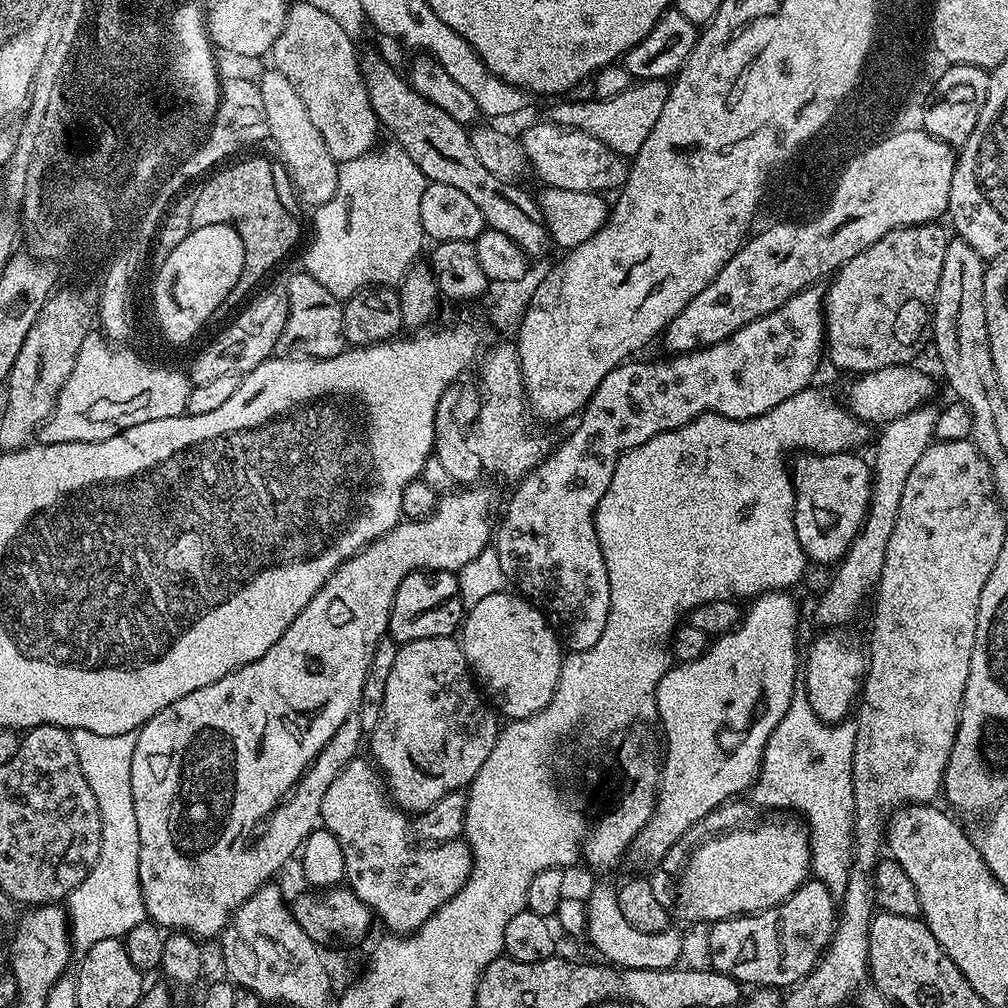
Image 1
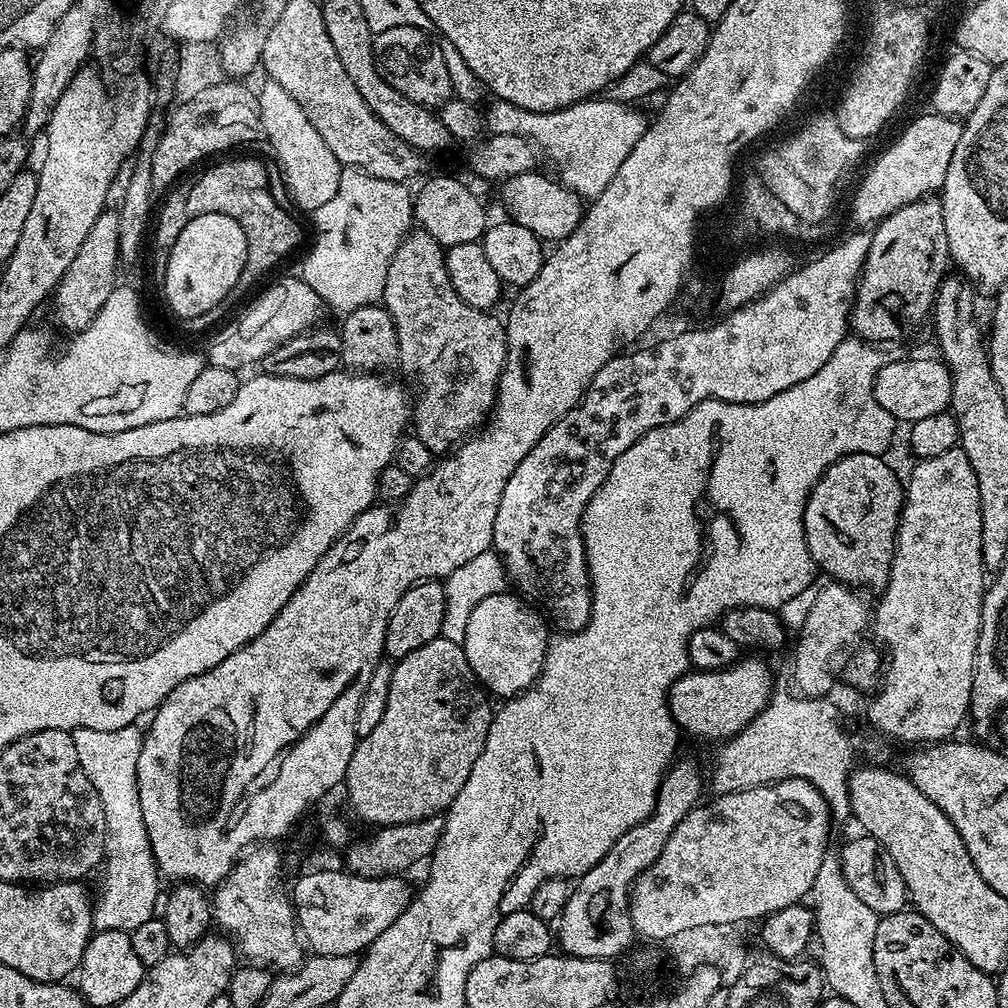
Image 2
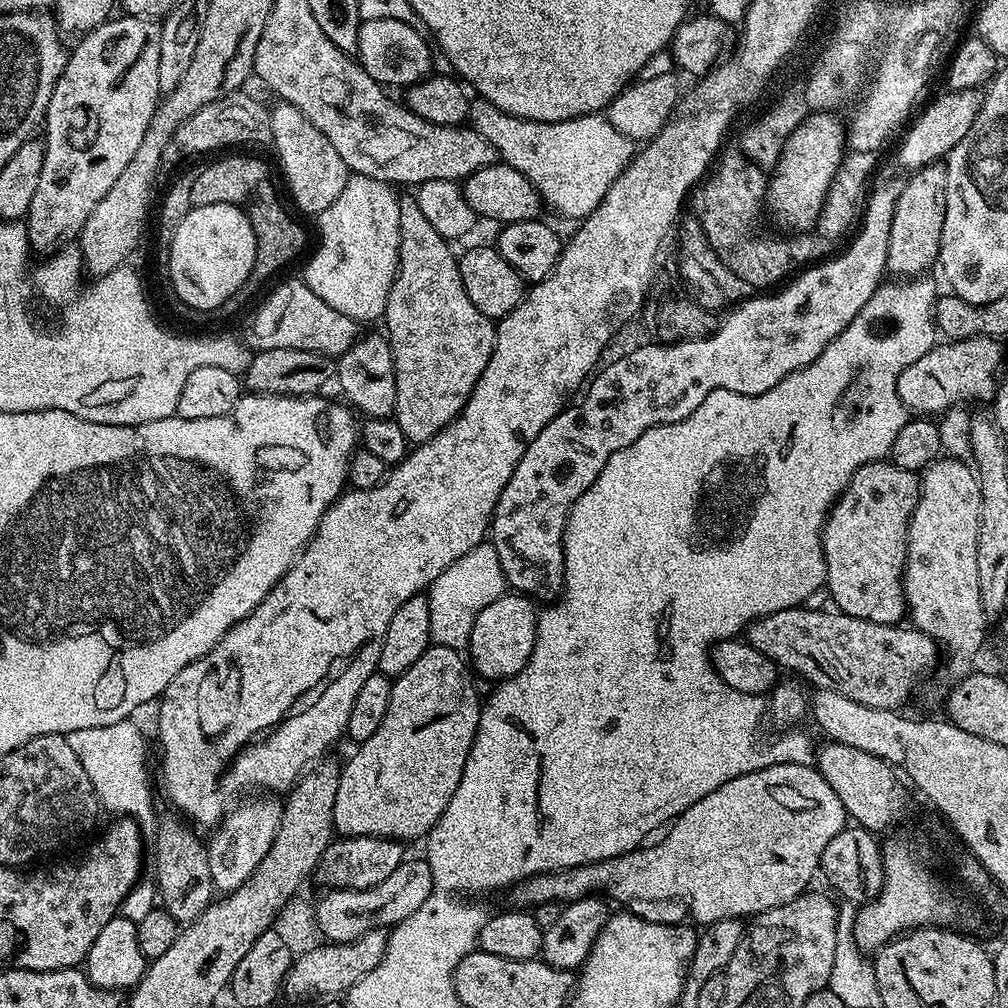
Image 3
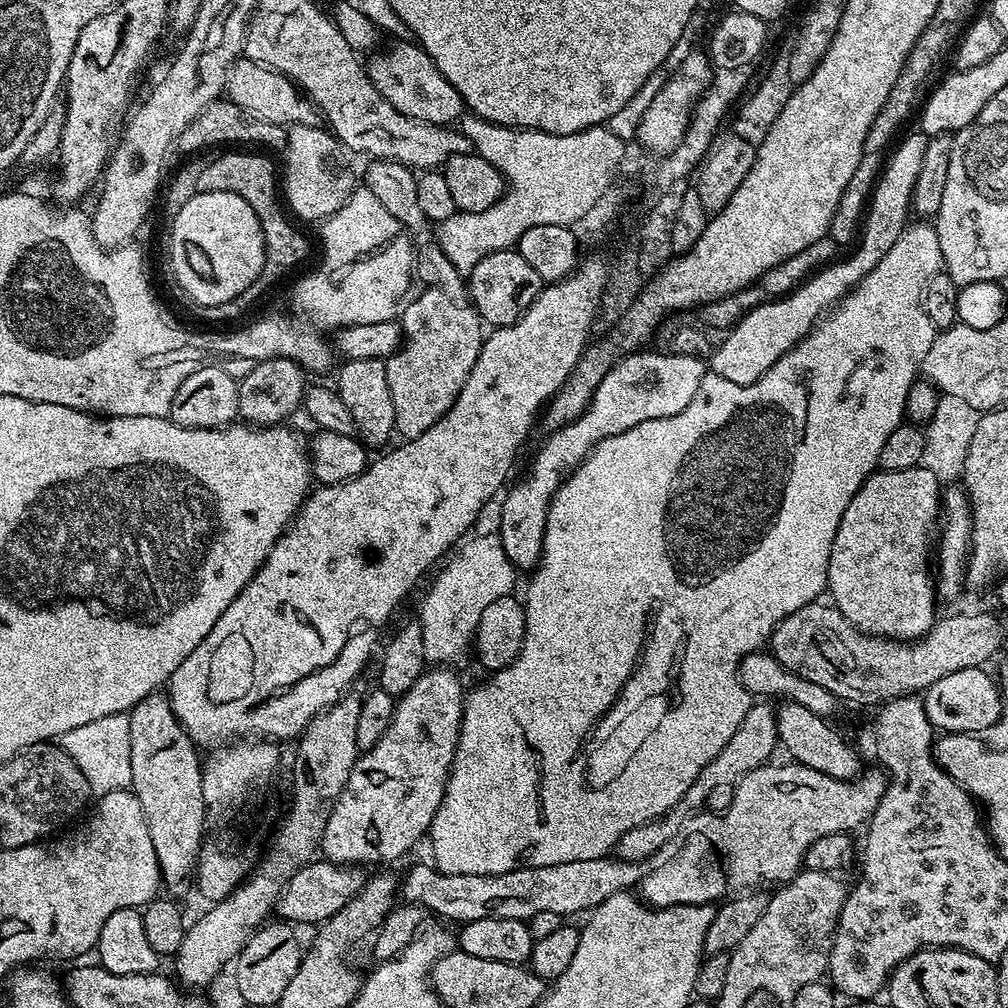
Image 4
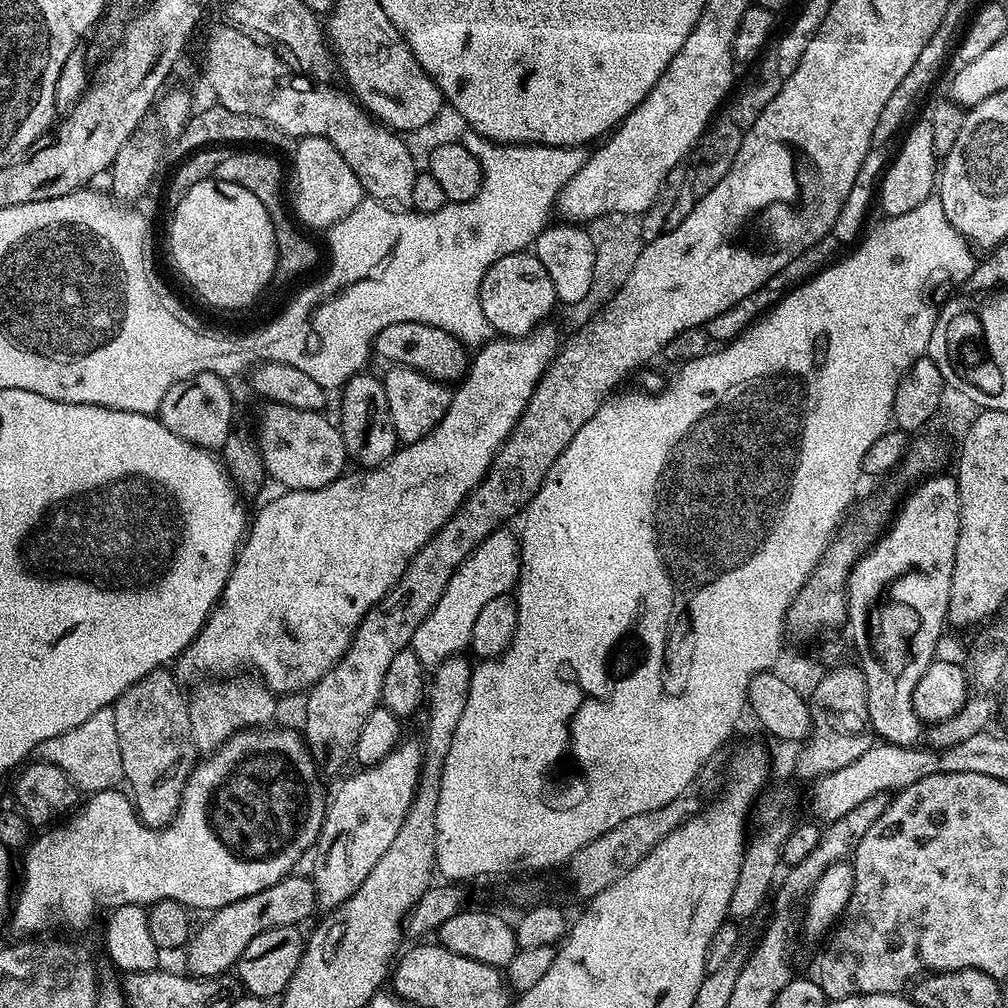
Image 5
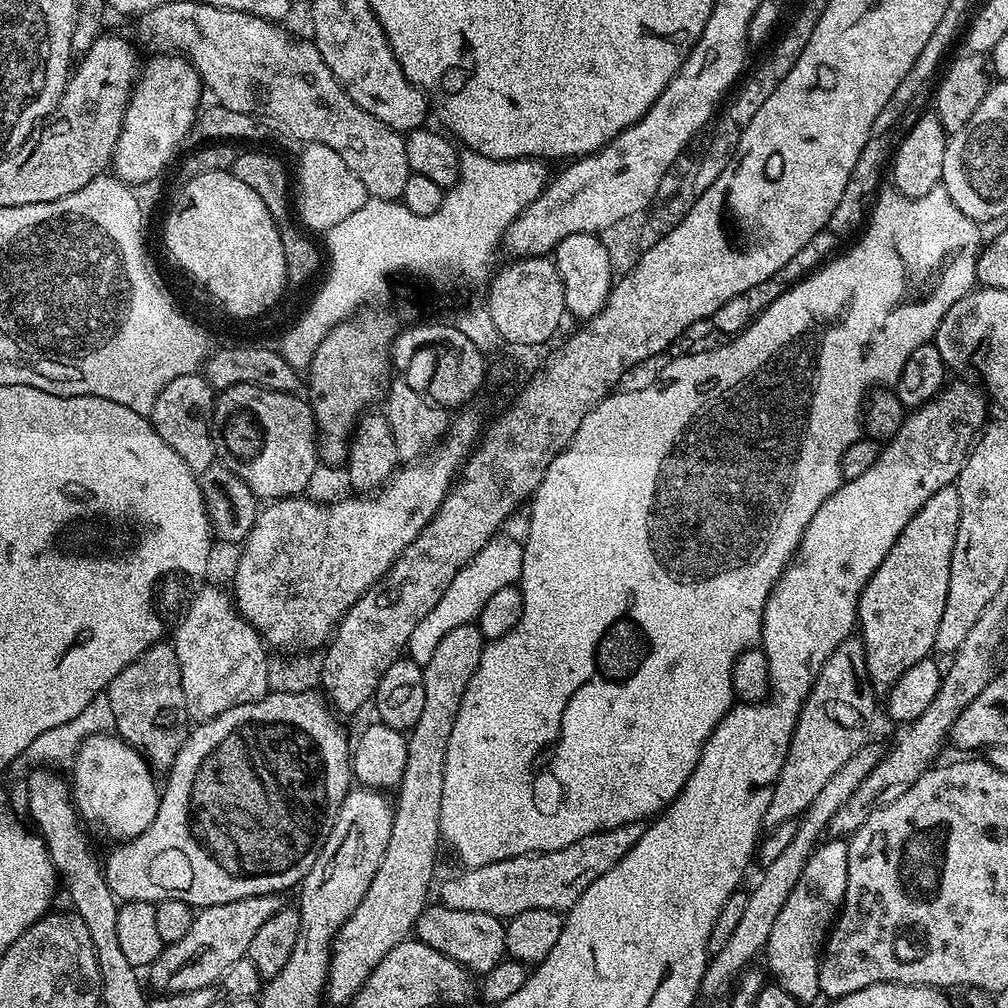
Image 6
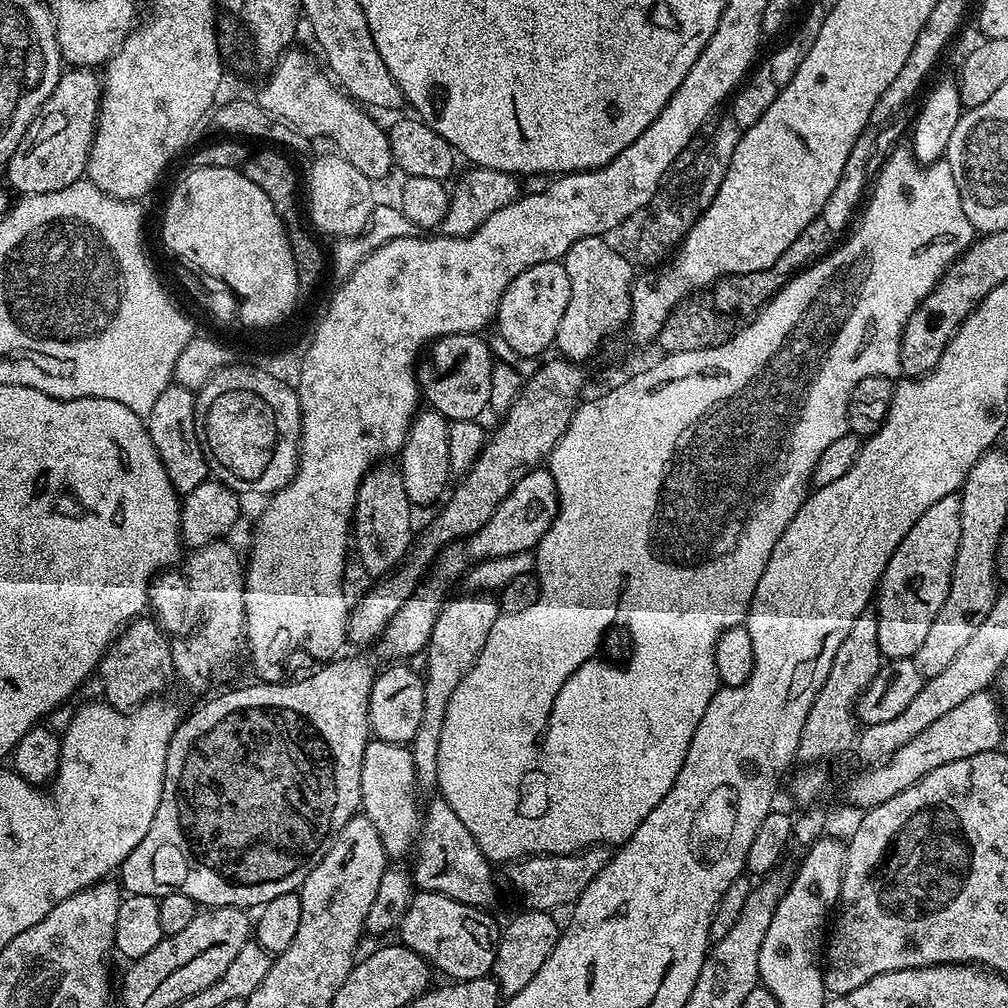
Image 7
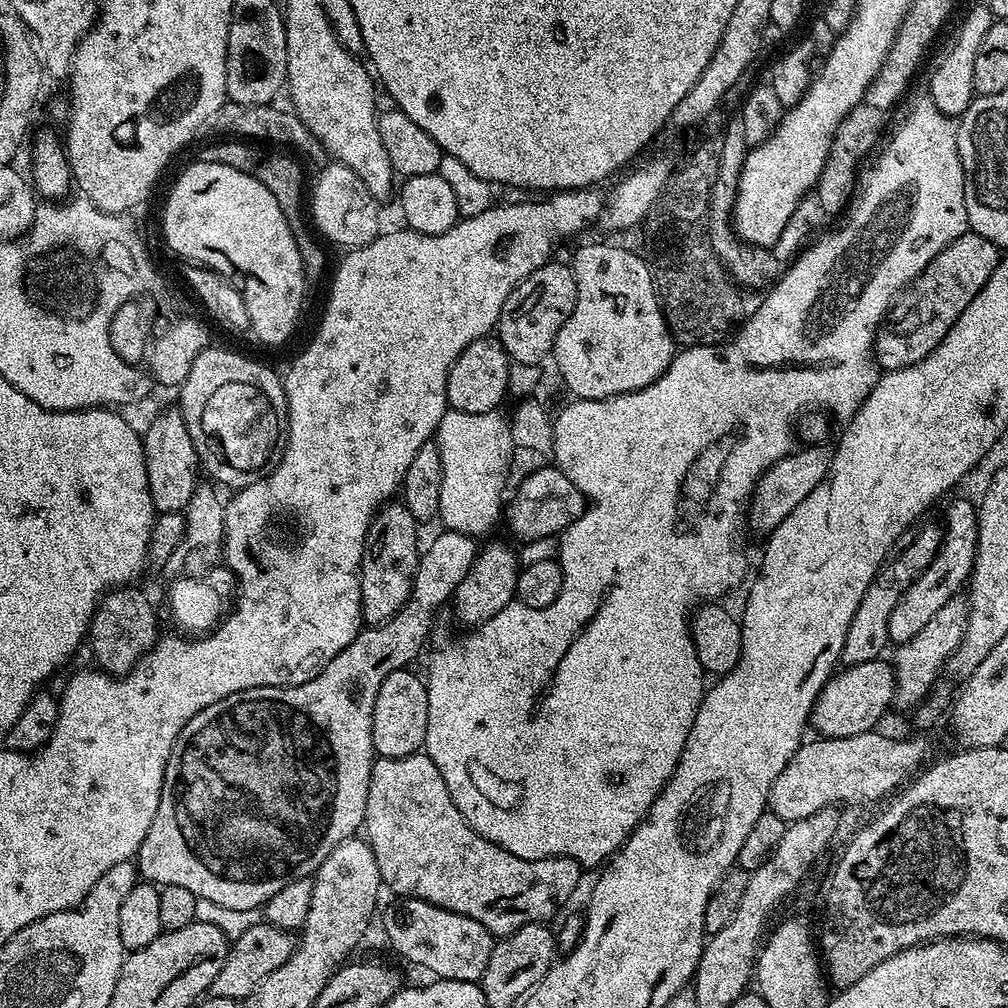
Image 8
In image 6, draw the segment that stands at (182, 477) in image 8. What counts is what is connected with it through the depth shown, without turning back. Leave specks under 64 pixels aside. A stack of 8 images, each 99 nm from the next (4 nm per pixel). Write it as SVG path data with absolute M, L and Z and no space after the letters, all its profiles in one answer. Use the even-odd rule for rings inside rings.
M193 374L179 376L174 382L166 382L166 386L154 398L154 406L150 413L150 423L153 430L186 462L188 467L197 474L203 474L218 456L218 448L214 443L212 410L214 407L214 389L203 375Z

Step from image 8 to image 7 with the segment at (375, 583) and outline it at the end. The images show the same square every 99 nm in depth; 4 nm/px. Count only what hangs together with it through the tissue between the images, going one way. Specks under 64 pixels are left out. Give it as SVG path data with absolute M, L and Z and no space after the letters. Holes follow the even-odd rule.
M381 462L374 467L362 478L362 482L358 486L358 494L356 495L356 510L354 513L354 552L360 555L360 564L369 572L370 575L376 576L372 578L383 578L389 572L400 567L404 563L406 557L409 555L410 549L414 544L414 532L412 536L412 512L414 512L414 505L406 498L406 486L402 486L402 474L399 467L392 462Z

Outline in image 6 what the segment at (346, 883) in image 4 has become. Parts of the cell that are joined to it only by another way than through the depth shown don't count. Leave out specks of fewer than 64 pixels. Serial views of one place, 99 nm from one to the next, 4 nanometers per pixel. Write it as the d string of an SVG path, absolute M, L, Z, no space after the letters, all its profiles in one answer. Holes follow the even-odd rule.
M271 892L250 898L238 898L234 902L215 904L196 912L194 922L186 938L173 944L166 944L158 954L158 958L146 969L150 983L160 994L173 992L193 992L199 988L210 986L220 980L226 970L230 970L233 962L245 959L248 955L250 941L258 934L262 922L266 922L285 907L283 895Z

